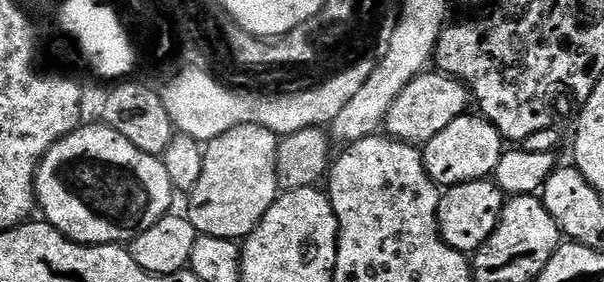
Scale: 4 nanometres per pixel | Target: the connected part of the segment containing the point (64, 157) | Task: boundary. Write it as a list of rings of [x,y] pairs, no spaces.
[[[107,125],[99,126],[77,127],[66,138],[59,139],[42,157],[36,170],[36,202],[39,210],[44,210],[46,222],[57,227],[74,243],[128,245],[173,210],[174,188],[170,173],[166,173],[164,168],[163,158],[142,153],[142,149],[130,145],[122,133]]]

